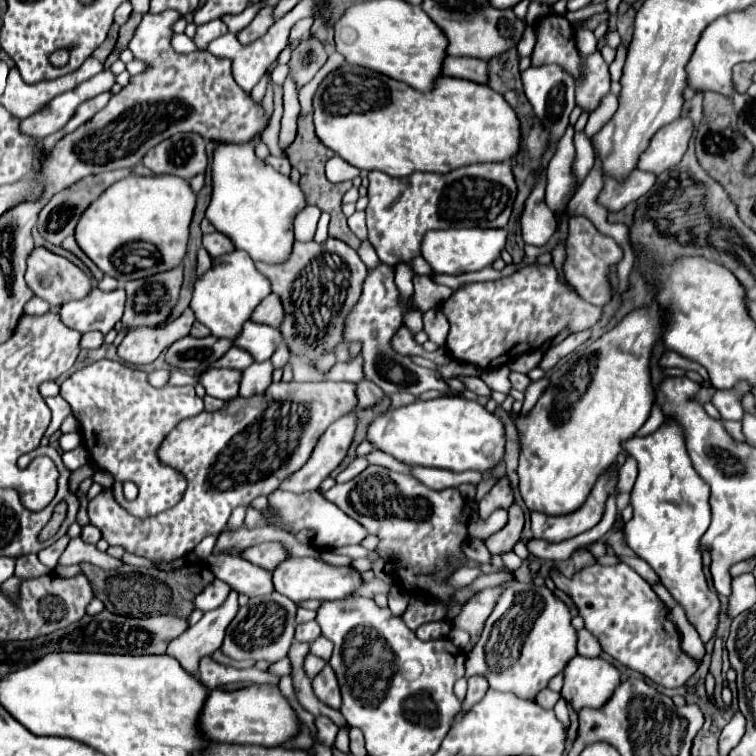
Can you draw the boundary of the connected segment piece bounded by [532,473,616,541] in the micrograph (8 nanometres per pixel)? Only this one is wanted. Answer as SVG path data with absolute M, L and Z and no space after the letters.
M608 473L598 477L588 501L574 513L562 517L550 517L544 513L532 513L532 533L536 539L546 541L564 541L592 529L604 515L606 497L614 493L616 479L610 479Z

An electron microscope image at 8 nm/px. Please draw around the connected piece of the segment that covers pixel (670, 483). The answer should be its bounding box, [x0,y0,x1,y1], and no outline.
[624,419,720,643]

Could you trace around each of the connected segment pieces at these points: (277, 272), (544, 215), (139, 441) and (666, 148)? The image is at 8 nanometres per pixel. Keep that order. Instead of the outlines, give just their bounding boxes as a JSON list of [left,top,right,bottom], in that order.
[[256,237,368,371],[520,175,556,247],[60,359,204,519],[638,117,692,173]]

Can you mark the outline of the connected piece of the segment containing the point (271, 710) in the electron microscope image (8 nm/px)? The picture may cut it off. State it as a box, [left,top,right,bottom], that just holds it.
[200,685,302,747]

